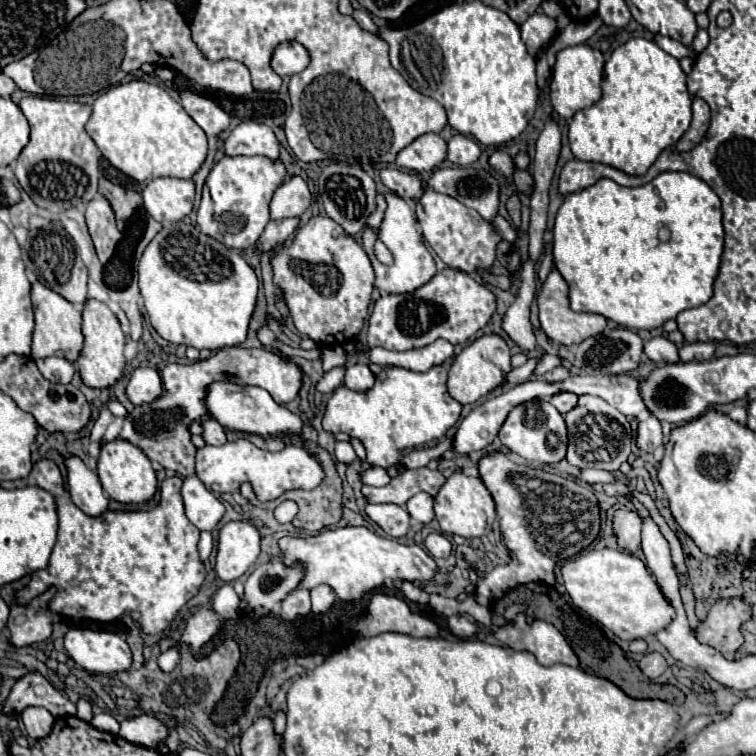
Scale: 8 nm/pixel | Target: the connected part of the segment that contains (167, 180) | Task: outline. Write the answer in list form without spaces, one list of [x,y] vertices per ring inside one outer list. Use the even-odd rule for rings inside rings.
[[[162,177],[150,181],[144,191],[144,209],[156,221],[182,221],[190,215],[194,205],[194,181],[192,179],[176,179],[176,177]]]

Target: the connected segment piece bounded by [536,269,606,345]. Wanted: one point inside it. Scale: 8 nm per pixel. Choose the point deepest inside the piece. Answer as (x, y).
(560, 323)

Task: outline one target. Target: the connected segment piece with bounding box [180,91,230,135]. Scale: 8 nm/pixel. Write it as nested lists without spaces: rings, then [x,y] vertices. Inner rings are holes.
[[[182,91],[180,93],[180,103],[188,111],[188,115],[204,129],[206,135],[220,135],[230,127],[230,117],[228,113],[216,105],[212,99],[202,97],[198,93]]]

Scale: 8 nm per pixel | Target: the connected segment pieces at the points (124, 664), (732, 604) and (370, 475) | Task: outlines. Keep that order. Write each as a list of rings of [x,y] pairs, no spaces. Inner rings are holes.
[[[72,627],[64,645],[74,663],[90,673],[116,675],[132,667],[132,651],[126,639],[116,633]]]
[[[722,599],[708,611],[708,617],[696,629],[696,639],[720,651],[728,661],[734,661],[734,653],[744,643],[740,625],[750,617],[752,607],[748,607],[744,601]]]
[[[372,467],[362,475],[362,485],[372,485],[372,487],[384,487],[390,483],[390,477],[382,467]]]

